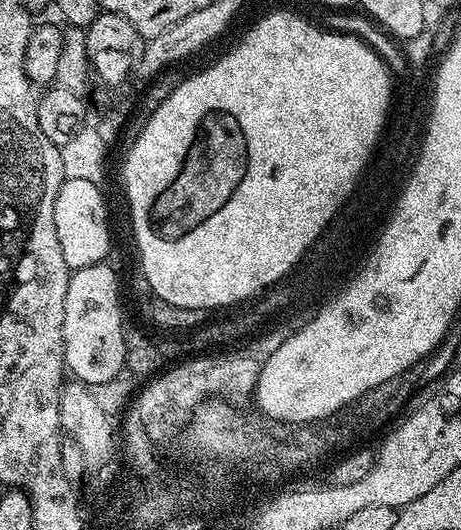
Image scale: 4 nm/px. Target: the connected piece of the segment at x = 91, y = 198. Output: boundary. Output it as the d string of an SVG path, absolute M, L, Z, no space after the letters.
M64 178L57 192L57 204L53 204L53 224L57 228L57 244L61 244L61 256L65 256L68 270L74 272L100 265L111 250L111 226L107 223L107 202L103 199L100 183L89 180Z

